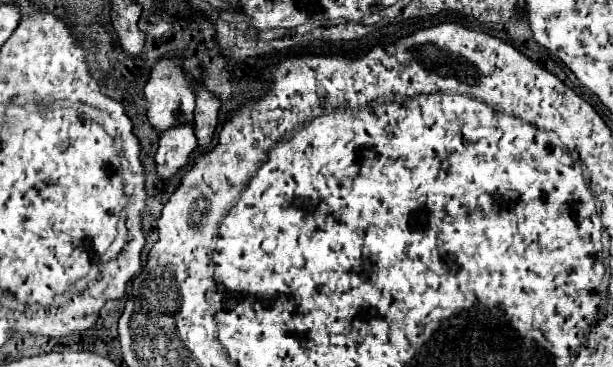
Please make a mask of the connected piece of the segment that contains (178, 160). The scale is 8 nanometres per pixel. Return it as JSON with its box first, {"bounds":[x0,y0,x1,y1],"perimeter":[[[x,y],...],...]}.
{"bounds":[156,122,198,178],"perimeter":[[[182,122],[182,126],[176,124],[164,130],[156,152],[158,174],[162,178],[170,178],[188,162],[188,156],[192,150],[196,150],[196,146],[198,140],[194,134],[194,122]]]}

